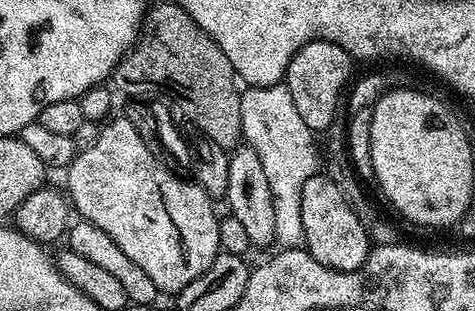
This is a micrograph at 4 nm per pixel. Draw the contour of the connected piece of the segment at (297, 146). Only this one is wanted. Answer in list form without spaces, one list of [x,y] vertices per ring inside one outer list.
[[[283,85],[276,87],[249,87],[241,91],[241,133],[244,142],[263,161],[263,173],[267,173],[267,185],[271,185],[271,197],[275,209],[276,242],[285,249],[301,249],[305,245],[303,233],[303,185],[318,174],[318,136],[299,117],[291,93]]]

